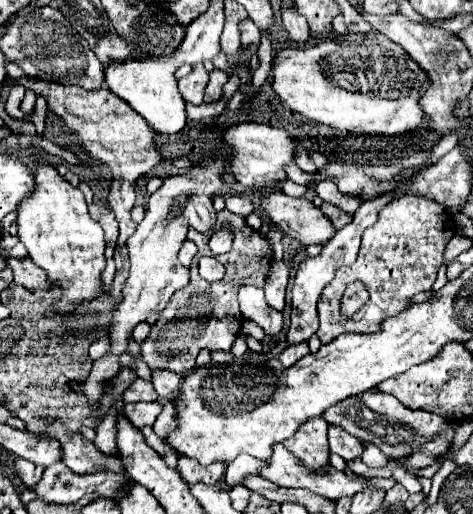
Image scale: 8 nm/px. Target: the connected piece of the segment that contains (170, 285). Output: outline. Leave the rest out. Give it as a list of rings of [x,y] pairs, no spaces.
[[[205,158],[201,160],[191,172],[183,176],[171,176],[165,178],[163,186],[151,194],[147,212],[143,222],[137,226],[135,234],[127,240],[127,250],[129,250],[129,278],[123,288],[123,300],[121,304],[115,306],[113,310],[113,320],[109,324],[109,342],[111,350],[103,358],[93,362],[93,368],[83,384],[83,394],[87,396],[89,404],[93,410],[97,410],[97,404],[101,402],[101,392],[105,392],[107,380],[117,376],[121,372],[119,356],[127,352],[127,344],[131,338],[131,332],[135,330],[137,324],[147,322],[151,314],[159,314],[169,298],[187,286],[189,282],[189,270],[179,270],[179,260],[177,252],[181,244],[187,238],[187,230],[193,226],[199,232],[207,232],[215,224],[215,208],[213,208],[213,196],[219,194],[223,180],[221,172],[227,168],[225,158]]]

